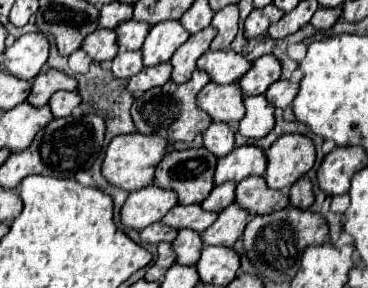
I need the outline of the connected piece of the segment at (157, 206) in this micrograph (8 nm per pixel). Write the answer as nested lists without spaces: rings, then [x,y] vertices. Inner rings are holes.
[[[148,185],[146,189],[132,191],[120,211],[120,223],[124,227],[142,229],[160,221],[178,203],[176,193]]]

